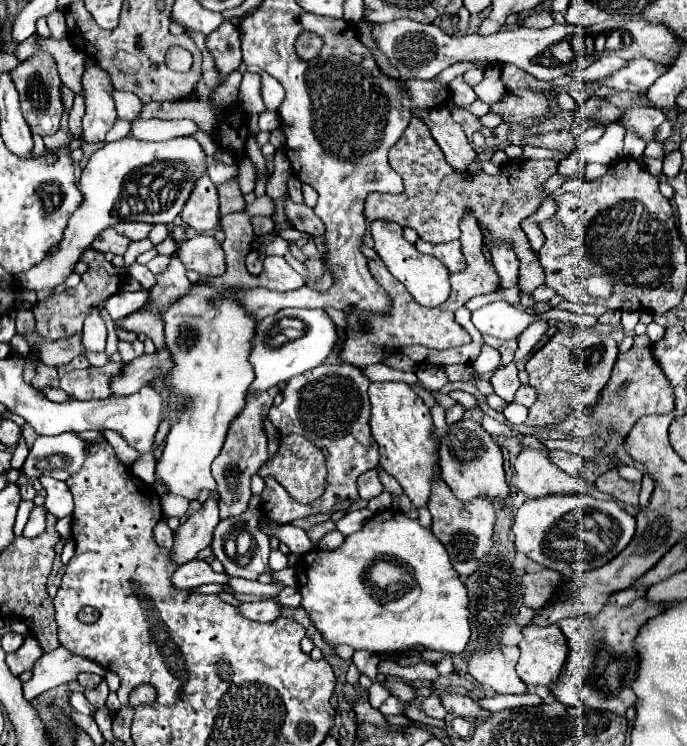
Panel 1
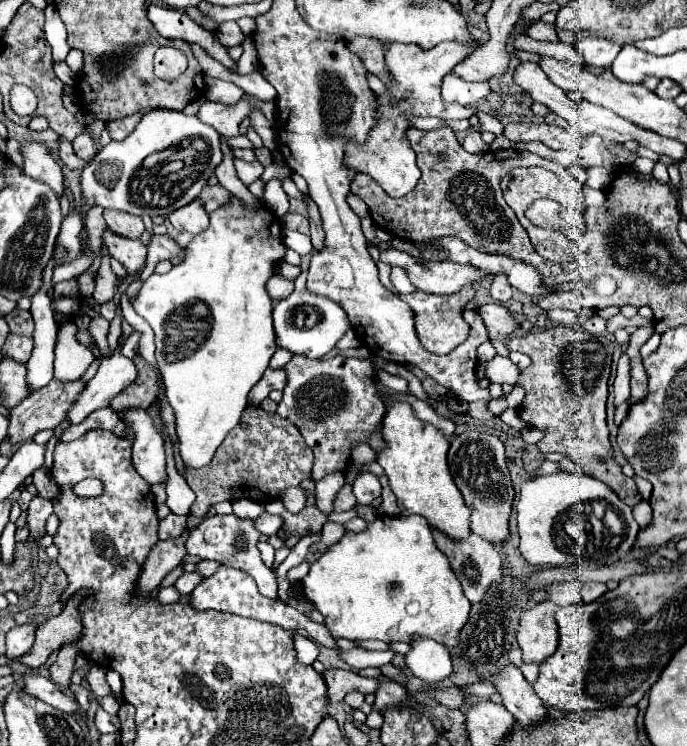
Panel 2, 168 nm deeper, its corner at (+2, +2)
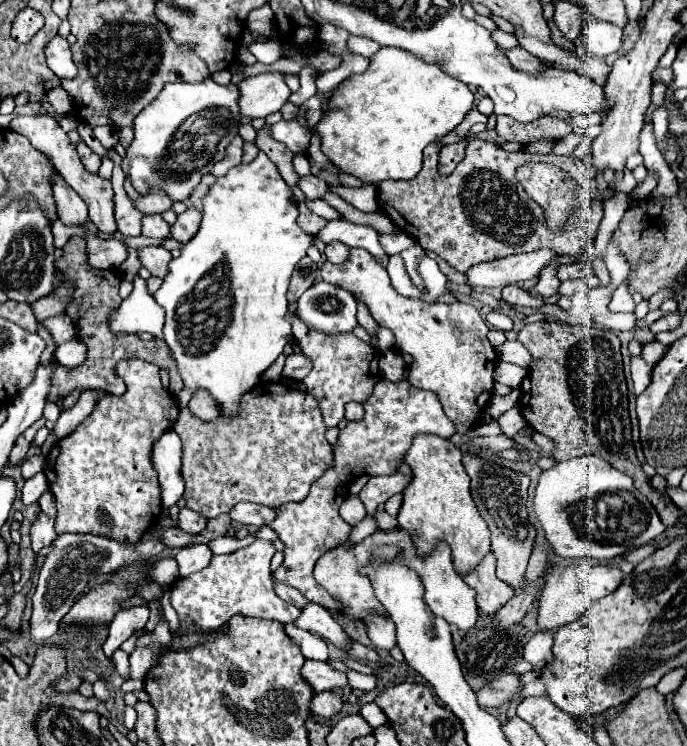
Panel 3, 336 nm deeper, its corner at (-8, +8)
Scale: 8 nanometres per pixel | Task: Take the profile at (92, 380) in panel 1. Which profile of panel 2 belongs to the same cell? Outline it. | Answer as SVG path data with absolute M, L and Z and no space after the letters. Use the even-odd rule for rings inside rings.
M52 380L46 388L42 390L36 390L32 396L28 396L26 400L22 400L16 408L10 410L10 426L8 426L8 442L12 446L20 444L20 442L26 442L26 440L32 440L32 436L38 432L38 430L46 430L46 428L56 428L60 422L66 420L66 412L68 408L74 404L78 392L82 392L84 384L80 380L74 380L74 382L56 382Z

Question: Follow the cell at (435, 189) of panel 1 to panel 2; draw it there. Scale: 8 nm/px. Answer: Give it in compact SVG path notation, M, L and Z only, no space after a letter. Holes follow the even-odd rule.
M410 128L406 132L412 150L418 158L418 168L422 172L422 178L418 180L416 188L408 192L406 196L392 200L386 192L358 192L358 176L354 176L350 190L358 194L370 208L370 216L374 224L386 232L390 232L394 238L410 240L416 244L428 244L426 252L422 256L430 262L444 262L446 254L442 250L434 248L434 242L446 236L454 236L464 240L470 248L476 248L486 254L506 254L512 258L518 258L526 264L536 266L538 272L542 272L542 280L546 280L546 286L558 286L562 282L570 282L578 276L574 262L548 262L534 250L526 230L518 222L514 210L506 204L500 180L504 174L508 174L512 168L518 166L542 166L552 170L554 174L568 174L564 166L544 160L530 152L518 152L518 150L488 150L482 154L470 154L462 148L462 144L456 140L454 132L450 128L438 128L438 130L418 130Z

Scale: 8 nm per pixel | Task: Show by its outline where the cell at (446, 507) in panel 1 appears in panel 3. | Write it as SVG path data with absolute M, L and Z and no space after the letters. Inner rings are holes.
M486 554L476 566L476 570L464 574L464 582L478 592L476 594L478 610L484 614L498 612L514 596L514 588L496 576L494 554Z

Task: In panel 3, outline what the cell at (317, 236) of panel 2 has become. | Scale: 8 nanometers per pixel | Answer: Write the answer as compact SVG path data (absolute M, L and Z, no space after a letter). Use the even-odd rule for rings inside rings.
M334 240L334 242L326 244L324 254L326 254L326 258L328 258L330 262L338 264L338 262L342 262L342 260L348 258L348 246L344 246L342 242L336 242L336 240Z

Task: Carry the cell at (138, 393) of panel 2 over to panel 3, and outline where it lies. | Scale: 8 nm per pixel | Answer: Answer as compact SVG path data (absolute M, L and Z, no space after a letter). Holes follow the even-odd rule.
M72 236L70 242L64 246L64 258L56 260L54 288L58 284L58 278L68 278L68 280L74 280L74 284L76 284L74 300L68 304L66 314L72 318L76 330L80 330L80 334L84 336L84 342L88 346L88 356L86 356L86 362L72 372L68 372L64 366L58 366L56 374L52 376L54 384L50 390L50 402L58 396L58 392L62 396L66 396L74 388L80 388L80 390L102 388L114 396L124 394L126 384L120 376L116 376L116 360L130 360L130 358L140 358L140 360L156 364L160 370L168 370L168 374L170 374L170 388L168 390L172 394L178 394L182 382L180 382L180 376L176 374L176 364L170 358L170 352L168 352L168 346L164 340L152 338L150 342L144 342L136 334L114 334L110 330L108 318L110 318L112 310L116 310L120 306L120 298L118 298L118 286L122 282L120 270L96 270L96 268L88 266L84 240Z

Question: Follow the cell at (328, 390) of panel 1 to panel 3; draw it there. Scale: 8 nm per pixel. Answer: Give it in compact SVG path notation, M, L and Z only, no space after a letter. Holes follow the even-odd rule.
M294 304L290 308L290 320L292 320L292 334L296 344L302 348L302 354L312 362L310 374L302 380L306 386L306 392L318 400L318 408L322 412L326 428L336 428L340 420L344 418L344 406L348 402L360 402L364 404L380 378L378 360L380 354L370 344L358 340L354 334L340 334L340 338L328 338L326 334L316 334L308 330L296 316L294 316Z

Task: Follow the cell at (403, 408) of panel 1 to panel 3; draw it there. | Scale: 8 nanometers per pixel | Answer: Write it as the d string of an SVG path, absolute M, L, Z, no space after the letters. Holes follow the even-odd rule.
M416 434L410 450L404 454L404 464L408 464L412 472L408 486L402 490L404 500L398 526L412 534L420 554L428 554L438 540L448 542L454 566L464 576L466 570L472 570L476 562L490 552L490 532L470 496L470 478L462 466L462 450L440 436Z

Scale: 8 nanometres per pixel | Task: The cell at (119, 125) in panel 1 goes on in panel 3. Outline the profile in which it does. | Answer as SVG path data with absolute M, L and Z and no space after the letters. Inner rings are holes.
M96 126L94 134L98 134L98 138L102 140L102 144L106 148L114 148L118 144L118 130L114 130L110 126Z

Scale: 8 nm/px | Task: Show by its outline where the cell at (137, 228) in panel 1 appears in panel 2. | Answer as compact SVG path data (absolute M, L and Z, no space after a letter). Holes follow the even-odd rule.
M104 210L104 220L110 232L122 238L140 238L144 232L144 222L140 216L130 216L128 212Z

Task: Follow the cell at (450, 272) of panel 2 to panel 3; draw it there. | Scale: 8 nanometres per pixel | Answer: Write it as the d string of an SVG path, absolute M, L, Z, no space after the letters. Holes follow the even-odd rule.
M536 250L530 254L516 254L516 256L480 262L466 272L466 284L470 288L518 284L522 280L536 278L544 268L544 264L554 258L556 254L552 254L552 250Z

